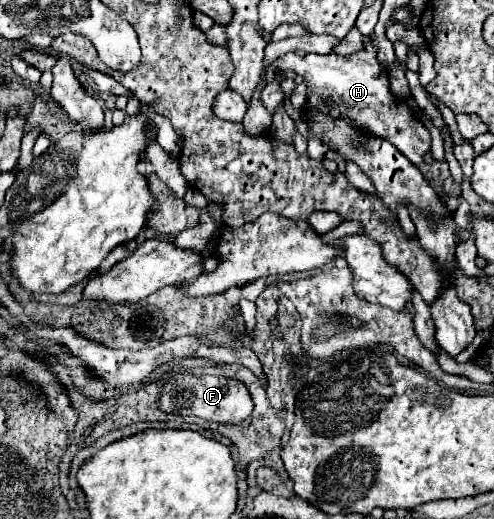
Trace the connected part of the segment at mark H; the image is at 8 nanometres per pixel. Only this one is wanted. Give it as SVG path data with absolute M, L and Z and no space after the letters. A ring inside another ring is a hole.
M364 37L364 49L350 57L342 57L336 53L330 55L308 53L306 57L298 57L296 53L286 53L284 57L280 57L280 61L276 61L276 65L270 67L268 81L272 79L274 69L290 69L304 79L308 89L306 101L310 109L326 113L332 119L344 117L352 121L352 125L358 131L368 133L370 137L382 137L390 141L412 165L416 165L422 171L424 179L432 183L432 189L438 193L438 197L460 197L460 185L454 183L448 163L436 159L432 163L424 161L424 155L430 153L432 145L430 131L408 107L406 99L400 99L390 91L388 69L378 61L376 47L372 45L370 37Z

